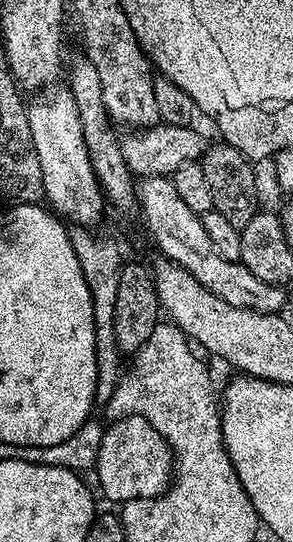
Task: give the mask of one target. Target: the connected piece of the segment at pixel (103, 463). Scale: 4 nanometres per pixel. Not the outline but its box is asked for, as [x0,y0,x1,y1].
[94,413,174,503]

